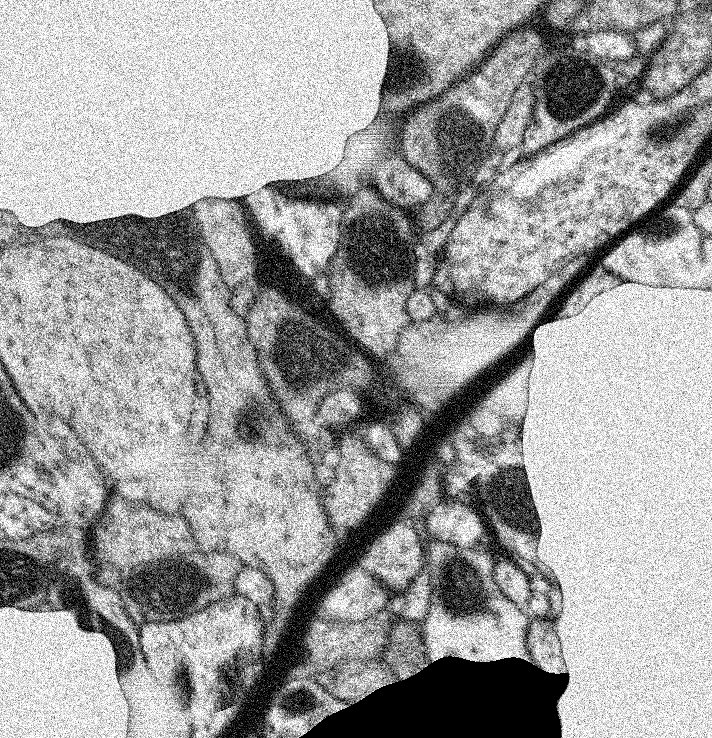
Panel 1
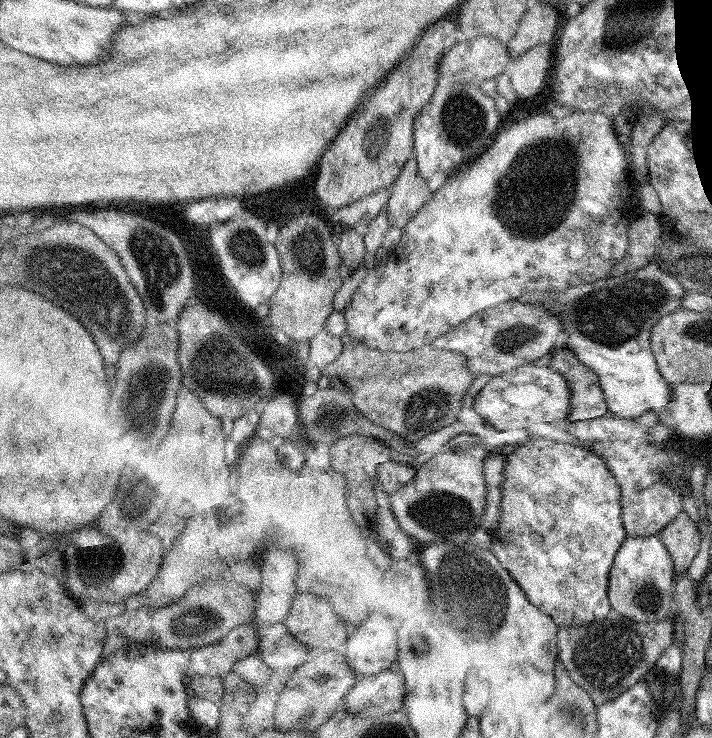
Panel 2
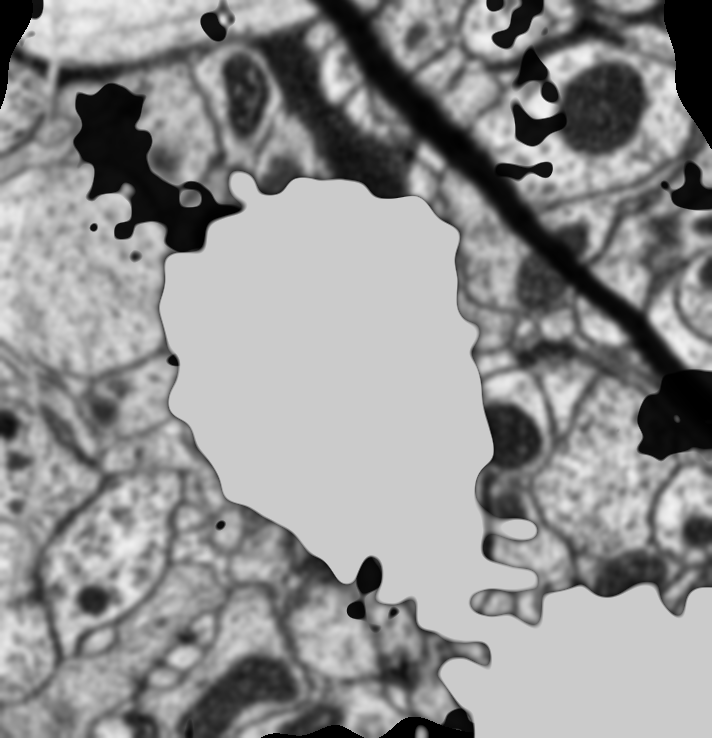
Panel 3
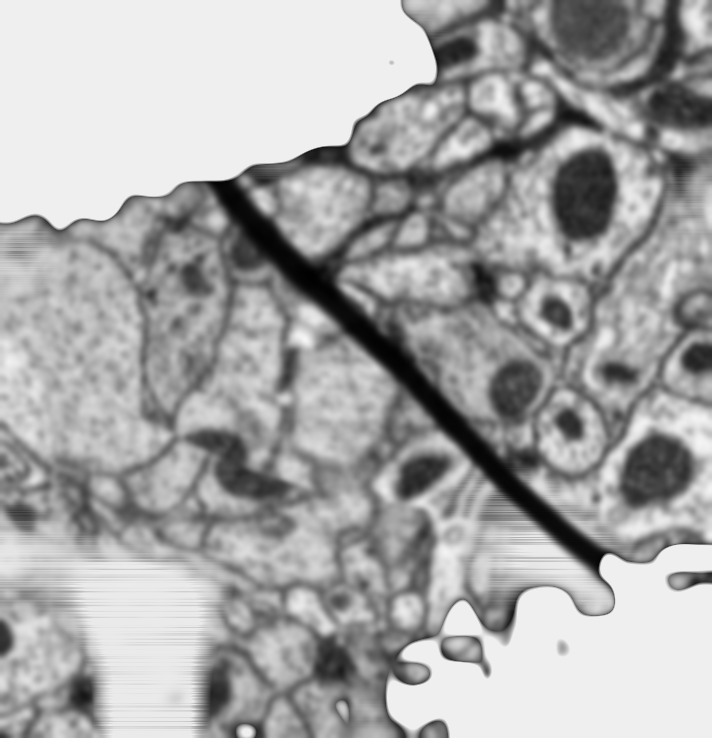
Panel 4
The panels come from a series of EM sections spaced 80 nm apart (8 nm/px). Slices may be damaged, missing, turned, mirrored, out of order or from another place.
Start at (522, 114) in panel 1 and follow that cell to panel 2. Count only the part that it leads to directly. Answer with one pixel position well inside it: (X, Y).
(409, 194)

